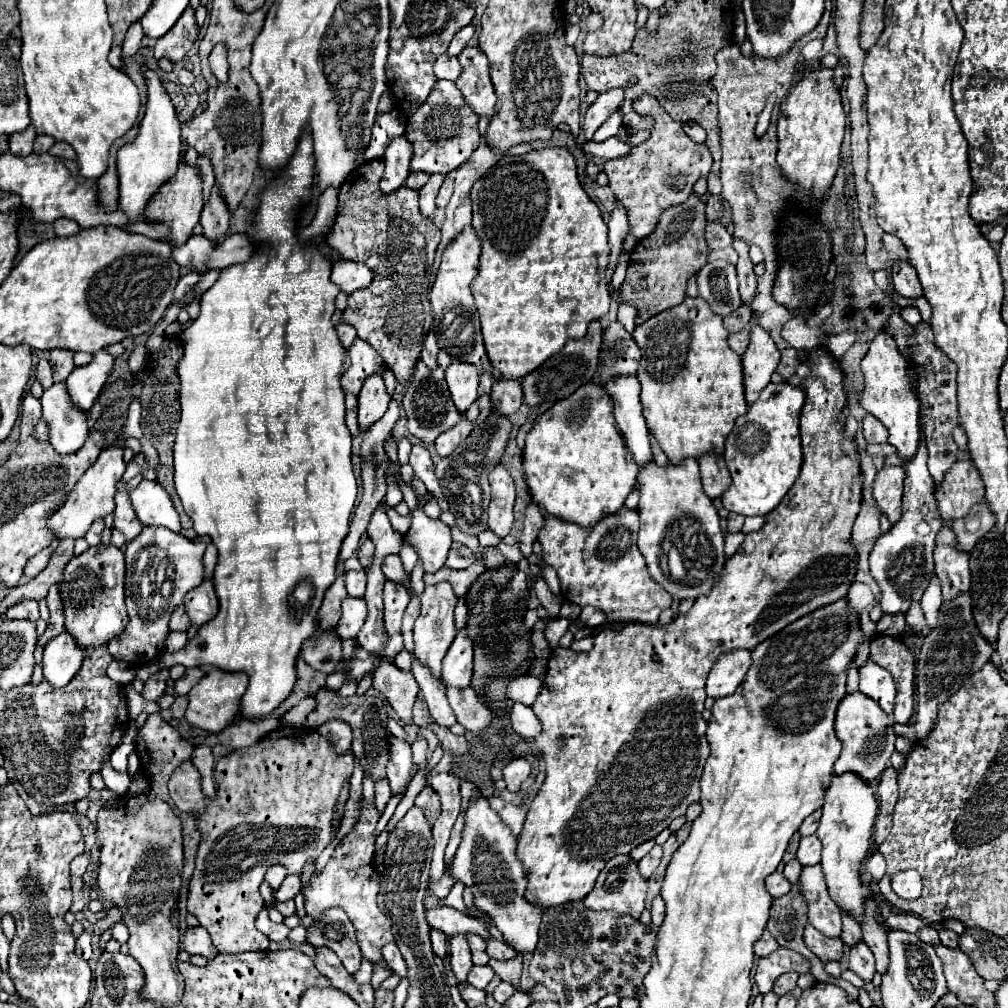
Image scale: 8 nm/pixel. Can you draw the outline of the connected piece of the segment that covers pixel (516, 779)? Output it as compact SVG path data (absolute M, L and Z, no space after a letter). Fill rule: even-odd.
M515 758L503 768L503 778L509 792L517 792L529 776L531 776L531 766L525 758Z

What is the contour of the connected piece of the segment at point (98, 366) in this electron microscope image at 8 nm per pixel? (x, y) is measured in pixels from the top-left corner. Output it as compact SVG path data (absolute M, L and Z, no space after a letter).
M105 350L95 352L93 360L85 366L75 368L65 384L71 402L81 410L87 412L93 406L93 400L97 400L97 392L107 384L107 378L113 370L113 356Z

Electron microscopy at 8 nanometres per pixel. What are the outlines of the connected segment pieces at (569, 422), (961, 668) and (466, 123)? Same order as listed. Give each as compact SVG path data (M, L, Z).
M589 382L573 392L573 396L553 404L535 420L531 432L527 434L523 472L531 498L541 506L543 512L555 514L557 518L575 522L579 526L589 526L601 520L601 516L617 512L625 504L625 498L637 484L639 466L633 464L633 458L625 448L625 440L613 418L613 400L603 386Z
M959 592L953 600L941 604L939 622L923 636L923 646L917 660L917 712L913 722L913 736L921 740L935 728L939 698L951 698L961 680L969 680L993 654L991 644L981 636L971 614L971 598L967 592Z
M437 80L429 98L409 118L405 136L413 144L411 170L427 174L443 174L443 176L459 168L477 150L481 142L475 110L469 108L465 96L461 96L455 82L449 80Z

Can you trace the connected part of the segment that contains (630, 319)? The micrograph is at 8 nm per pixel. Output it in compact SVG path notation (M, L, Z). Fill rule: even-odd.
M619 300L619 314L617 314L617 320L619 320L621 324L625 324L625 328L627 328L629 332L633 332L633 328L635 328L635 316L637 316L637 312L633 310L633 306L623 304L623 302Z

